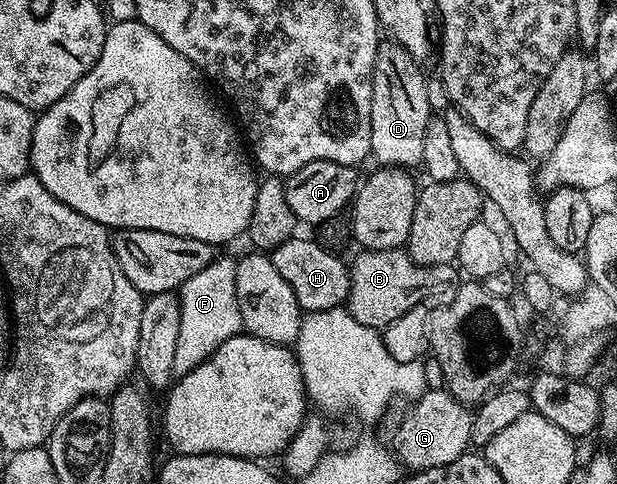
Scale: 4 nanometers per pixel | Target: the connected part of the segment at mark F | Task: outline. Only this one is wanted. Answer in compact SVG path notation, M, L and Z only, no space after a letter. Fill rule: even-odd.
M216 257L209 268L201 268L197 276L189 276L177 293L181 304L181 333L177 336L177 353L173 359L175 374L188 374L197 368L225 340L244 333L241 311L237 306L236 281L234 280L236 259Z

